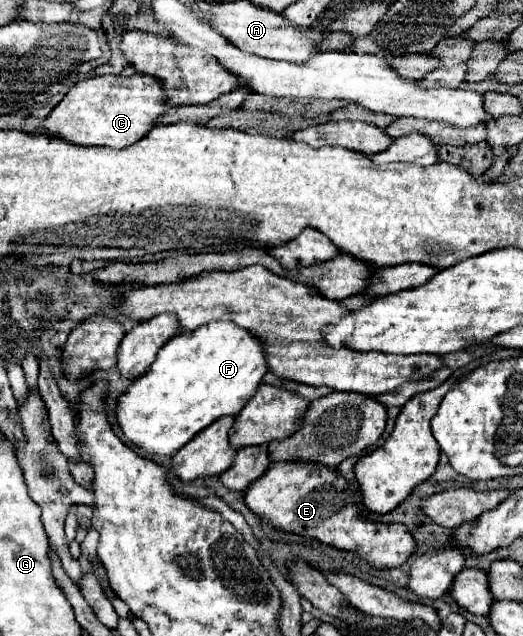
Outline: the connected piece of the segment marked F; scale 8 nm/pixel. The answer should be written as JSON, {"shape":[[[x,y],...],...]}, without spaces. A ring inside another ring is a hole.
{"shape":[[[214,321],[198,327],[196,331],[180,333],[172,337],[164,347],[160,347],[150,369],[144,375],[136,377],[130,387],[118,397],[114,409],[116,421],[136,447],[142,447],[148,453],[156,455],[174,455],[212,421],[226,415],[236,415],[254,397],[266,371],[266,353],[256,337],[248,335],[246,329],[240,329],[232,321]]]}

